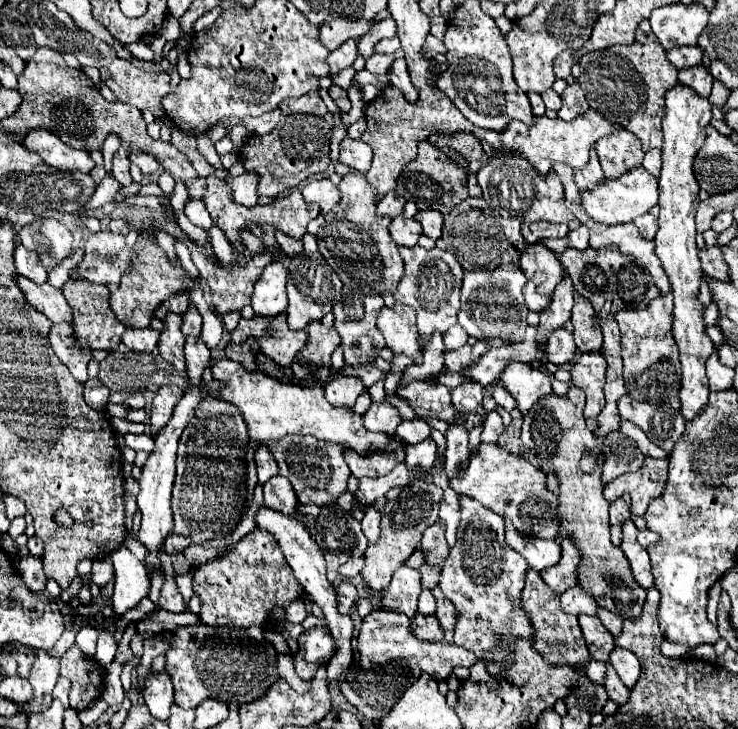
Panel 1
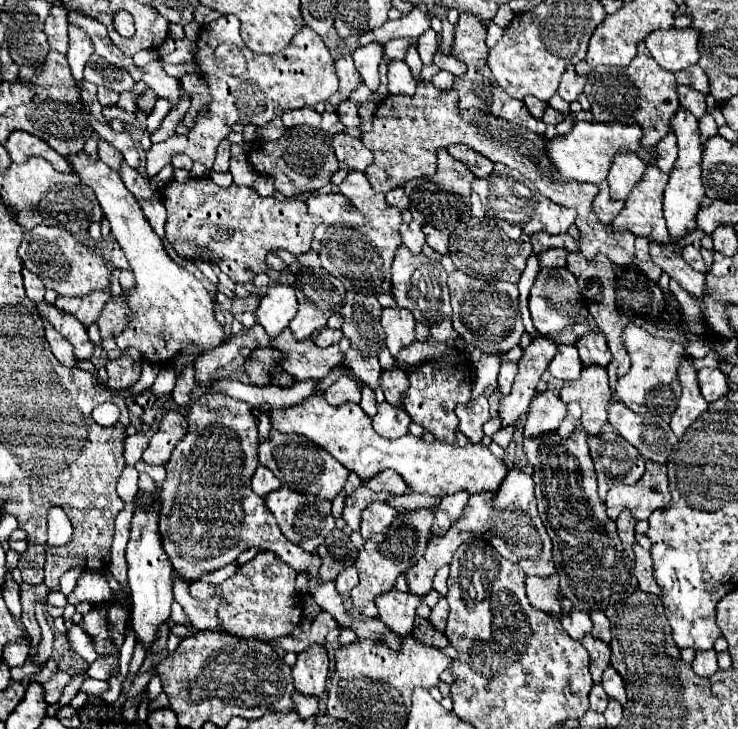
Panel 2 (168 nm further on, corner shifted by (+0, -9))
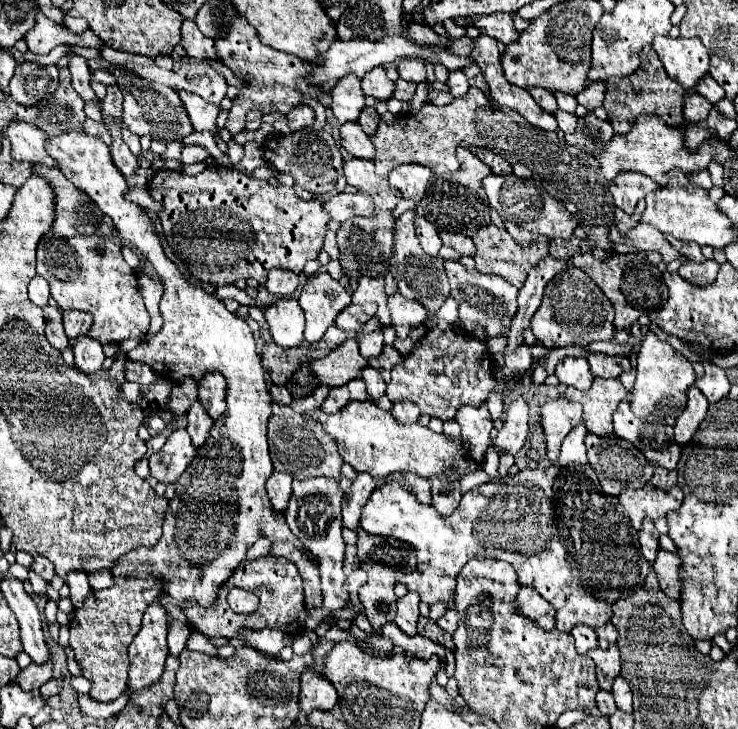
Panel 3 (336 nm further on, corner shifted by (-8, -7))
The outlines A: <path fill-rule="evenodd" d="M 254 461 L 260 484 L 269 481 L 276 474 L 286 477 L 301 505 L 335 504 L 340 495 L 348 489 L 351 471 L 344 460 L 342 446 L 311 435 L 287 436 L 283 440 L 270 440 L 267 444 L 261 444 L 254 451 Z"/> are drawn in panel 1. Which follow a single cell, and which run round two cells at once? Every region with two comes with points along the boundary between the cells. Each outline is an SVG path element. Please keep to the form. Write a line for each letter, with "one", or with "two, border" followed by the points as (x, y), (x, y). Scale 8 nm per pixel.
A: two, border (267, 444), (266, 446), (276, 463), (277, 473)

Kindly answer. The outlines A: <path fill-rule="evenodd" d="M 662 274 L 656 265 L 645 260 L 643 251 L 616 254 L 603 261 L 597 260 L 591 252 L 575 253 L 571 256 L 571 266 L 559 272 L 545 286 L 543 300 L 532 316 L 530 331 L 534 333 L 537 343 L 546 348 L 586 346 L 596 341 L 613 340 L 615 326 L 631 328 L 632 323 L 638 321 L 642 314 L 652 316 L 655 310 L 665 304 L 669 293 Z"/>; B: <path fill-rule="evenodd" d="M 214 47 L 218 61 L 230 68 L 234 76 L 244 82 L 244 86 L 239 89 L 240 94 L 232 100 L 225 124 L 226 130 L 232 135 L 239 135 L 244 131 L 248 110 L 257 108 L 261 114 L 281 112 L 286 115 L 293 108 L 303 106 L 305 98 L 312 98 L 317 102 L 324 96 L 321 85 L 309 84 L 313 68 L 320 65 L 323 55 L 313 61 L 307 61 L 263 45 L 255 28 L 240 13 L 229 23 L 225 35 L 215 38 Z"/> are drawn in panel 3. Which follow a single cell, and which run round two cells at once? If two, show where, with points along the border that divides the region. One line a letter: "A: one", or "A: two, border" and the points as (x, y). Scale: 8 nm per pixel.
A: two, border (571, 265), (579, 267), (605, 295), (612, 305), (614, 313), (612, 324), (614, 326)
B: one

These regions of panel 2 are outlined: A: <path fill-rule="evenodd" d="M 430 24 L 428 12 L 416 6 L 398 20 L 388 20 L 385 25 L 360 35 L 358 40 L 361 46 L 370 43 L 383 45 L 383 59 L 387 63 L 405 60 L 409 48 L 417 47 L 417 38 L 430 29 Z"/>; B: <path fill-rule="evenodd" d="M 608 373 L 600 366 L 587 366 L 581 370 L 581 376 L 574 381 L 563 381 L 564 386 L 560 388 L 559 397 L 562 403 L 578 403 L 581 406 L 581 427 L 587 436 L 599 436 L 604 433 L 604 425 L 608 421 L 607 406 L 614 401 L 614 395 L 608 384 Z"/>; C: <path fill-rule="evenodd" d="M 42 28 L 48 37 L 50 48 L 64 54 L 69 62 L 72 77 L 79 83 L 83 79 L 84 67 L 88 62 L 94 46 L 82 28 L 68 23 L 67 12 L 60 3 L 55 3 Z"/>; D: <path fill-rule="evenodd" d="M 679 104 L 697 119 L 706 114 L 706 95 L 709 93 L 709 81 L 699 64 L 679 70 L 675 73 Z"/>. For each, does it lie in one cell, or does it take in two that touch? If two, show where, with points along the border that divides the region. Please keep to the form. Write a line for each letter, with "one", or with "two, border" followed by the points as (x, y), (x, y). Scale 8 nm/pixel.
A: two, border (416, 39), (412, 36), (393, 38), (384, 46)
B: one
C: two, border (68, 23), (66, 28), (67, 47), (65, 55)
D: two, border (679, 85), (687, 85), (705, 95)

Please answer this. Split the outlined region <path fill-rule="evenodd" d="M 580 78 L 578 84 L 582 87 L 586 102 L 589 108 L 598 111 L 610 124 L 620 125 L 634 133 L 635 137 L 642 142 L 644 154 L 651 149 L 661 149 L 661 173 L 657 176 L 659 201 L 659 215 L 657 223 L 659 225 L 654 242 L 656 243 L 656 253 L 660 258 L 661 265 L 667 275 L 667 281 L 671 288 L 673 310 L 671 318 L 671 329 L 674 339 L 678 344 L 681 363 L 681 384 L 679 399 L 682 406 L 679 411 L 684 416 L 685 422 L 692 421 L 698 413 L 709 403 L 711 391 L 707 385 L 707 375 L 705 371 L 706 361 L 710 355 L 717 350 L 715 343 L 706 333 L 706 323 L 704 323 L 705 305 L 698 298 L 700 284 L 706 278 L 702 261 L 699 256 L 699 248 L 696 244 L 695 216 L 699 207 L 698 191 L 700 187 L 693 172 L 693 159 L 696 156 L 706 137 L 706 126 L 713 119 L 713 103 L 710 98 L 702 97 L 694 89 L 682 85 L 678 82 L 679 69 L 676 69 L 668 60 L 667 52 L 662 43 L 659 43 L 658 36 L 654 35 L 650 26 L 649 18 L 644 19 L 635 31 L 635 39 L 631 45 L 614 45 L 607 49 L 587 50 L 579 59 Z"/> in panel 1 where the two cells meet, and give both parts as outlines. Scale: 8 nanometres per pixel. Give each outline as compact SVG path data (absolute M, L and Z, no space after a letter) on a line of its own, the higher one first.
M649 18L638 24L631 45L587 50L577 61L581 67L578 84L589 108L598 111L610 124L620 125L634 133L642 142L644 154L651 149L662 150L665 96L678 82L679 69L668 60L667 52L652 31Z
M676 82L674 88L669 89L665 96L665 113L662 117L662 131L663 131L663 145L661 150L661 173L657 176L658 180L658 194L659 201L659 215L657 223L659 225L656 232L654 242L656 243L656 253L660 258L661 265L667 275L667 281L671 288L673 310L671 318L671 329L674 339L678 344L680 363L681 363L681 384L679 390L679 399L682 406L679 411L684 416L685 422L692 421L693 417L697 417L698 413L706 407L709 403L709 396L711 391L707 385L707 375L705 371L706 361L710 355L717 350L715 343L706 333L706 323L704 323L704 308L705 305L698 298L698 291L700 291L700 284L703 278L706 278L704 269L702 269L702 261L699 256L699 248L696 244L696 228L695 216L699 207L698 191L700 187L695 179L693 172L693 159L696 156L703 141L706 137L706 126L713 119L712 116L713 103L710 98L702 97L699 93L694 92L694 89Z

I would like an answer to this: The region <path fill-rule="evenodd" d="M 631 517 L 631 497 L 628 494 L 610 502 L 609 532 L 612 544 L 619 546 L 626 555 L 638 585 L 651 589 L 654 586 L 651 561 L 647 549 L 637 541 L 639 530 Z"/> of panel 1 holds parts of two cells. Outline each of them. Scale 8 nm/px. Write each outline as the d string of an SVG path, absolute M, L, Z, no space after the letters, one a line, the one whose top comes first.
M628 494L620 496L609 506L609 532L612 544L620 546L622 542L621 525L627 519L631 519L631 497Z
M627 519L622 523L621 530L623 537L619 547L626 555L627 561L630 562L634 580L638 582L638 585L651 589L654 586L651 561L647 549L644 549L637 541L638 527L634 521Z

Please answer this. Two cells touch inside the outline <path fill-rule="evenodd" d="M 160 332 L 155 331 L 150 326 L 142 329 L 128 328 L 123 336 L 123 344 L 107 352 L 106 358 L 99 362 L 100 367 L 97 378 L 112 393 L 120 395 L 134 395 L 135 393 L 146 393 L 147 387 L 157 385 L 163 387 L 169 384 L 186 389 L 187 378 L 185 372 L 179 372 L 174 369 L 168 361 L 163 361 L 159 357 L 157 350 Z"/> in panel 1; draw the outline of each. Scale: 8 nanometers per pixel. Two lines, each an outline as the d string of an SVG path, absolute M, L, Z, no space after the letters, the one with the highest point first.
M150 326L142 329L128 328L123 336L123 346L136 350L138 352L147 352L157 350L160 332L155 331Z
M121 345L112 352L107 352L106 358L100 361L99 364L100 372L98 372L97 378L112 393L130 396L135 393L146 393L147 387L150 387L150 385L163 387L174 384L174 386L178 386L182 390L186 389L187 386L185 372L176 371L172 364L168 363L168 361L163 361L162 357L159 357L158 350L151 351L151 353L138 352Z

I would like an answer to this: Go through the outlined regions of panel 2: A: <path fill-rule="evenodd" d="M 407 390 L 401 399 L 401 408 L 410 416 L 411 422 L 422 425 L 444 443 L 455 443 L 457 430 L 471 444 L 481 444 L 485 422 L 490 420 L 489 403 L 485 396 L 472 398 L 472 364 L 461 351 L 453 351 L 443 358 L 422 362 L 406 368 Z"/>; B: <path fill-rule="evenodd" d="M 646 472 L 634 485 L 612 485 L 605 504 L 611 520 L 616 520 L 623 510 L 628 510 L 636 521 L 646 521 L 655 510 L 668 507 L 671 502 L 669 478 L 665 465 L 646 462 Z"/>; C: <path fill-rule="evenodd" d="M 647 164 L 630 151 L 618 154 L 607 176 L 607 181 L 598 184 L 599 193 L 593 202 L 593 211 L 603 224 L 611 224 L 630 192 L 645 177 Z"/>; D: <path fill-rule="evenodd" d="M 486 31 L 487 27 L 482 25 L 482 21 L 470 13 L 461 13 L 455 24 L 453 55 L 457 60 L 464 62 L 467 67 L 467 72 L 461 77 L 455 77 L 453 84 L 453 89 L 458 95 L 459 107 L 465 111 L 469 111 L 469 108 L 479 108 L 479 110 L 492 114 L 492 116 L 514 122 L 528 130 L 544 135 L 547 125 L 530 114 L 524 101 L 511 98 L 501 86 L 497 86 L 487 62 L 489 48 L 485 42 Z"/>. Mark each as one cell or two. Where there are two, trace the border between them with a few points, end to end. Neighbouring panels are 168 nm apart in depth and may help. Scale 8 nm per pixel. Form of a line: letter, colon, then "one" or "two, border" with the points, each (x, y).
A: two, border (471, 397), (466, 403), (459, 403), (454, 408), (454, 413), (458, 418), (457, 429)
B: one
C: two, border (607, 181), (609, 195), (613, 199), (623, 202)
D: one

